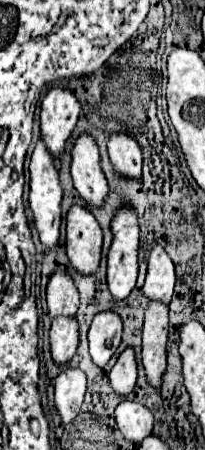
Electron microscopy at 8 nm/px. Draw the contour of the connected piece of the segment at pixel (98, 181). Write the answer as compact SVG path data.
M80 133L72 145L70 173L74 187L88 205L102 205L108 195L108 183L100 169L98 143L92 135Z

